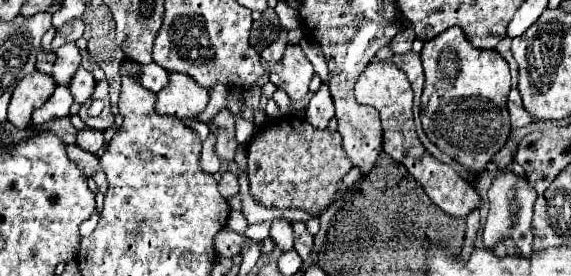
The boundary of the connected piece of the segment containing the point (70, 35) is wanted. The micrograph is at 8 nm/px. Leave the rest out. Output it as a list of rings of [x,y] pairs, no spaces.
[[[74,18],[74,20],[71,20],[70,22],[68,22],[68,24],[65,24],[64,26],[62,26],[62,28],[59,28],[57,30],[57,32],[59,33],[52,41],[52,47],[54,51],[56,51],[59,47],[67,42],[75,42],[76,40],[81,38],[83,36],[84,29],[84,23],[80,18]]]

